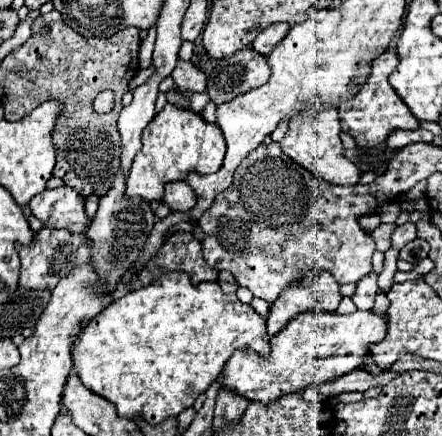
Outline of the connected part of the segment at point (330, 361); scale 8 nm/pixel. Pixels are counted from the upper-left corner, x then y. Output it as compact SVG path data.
M355 311L351 315L301 313L283 331L279 331L275 337L271 337L271 355L269 357L261 357L261 355L253 353L251 349L235 351L223 367L221 389L233 391L249 401L271 405L273 401L281 399L281 395L303 391L307 387L339 379L341 375L347 375L349 371L361 367L361 359L369 353L369 347L379 343L385 337L385 323L387 323L387 319L381 315L375 315L373 311Z

